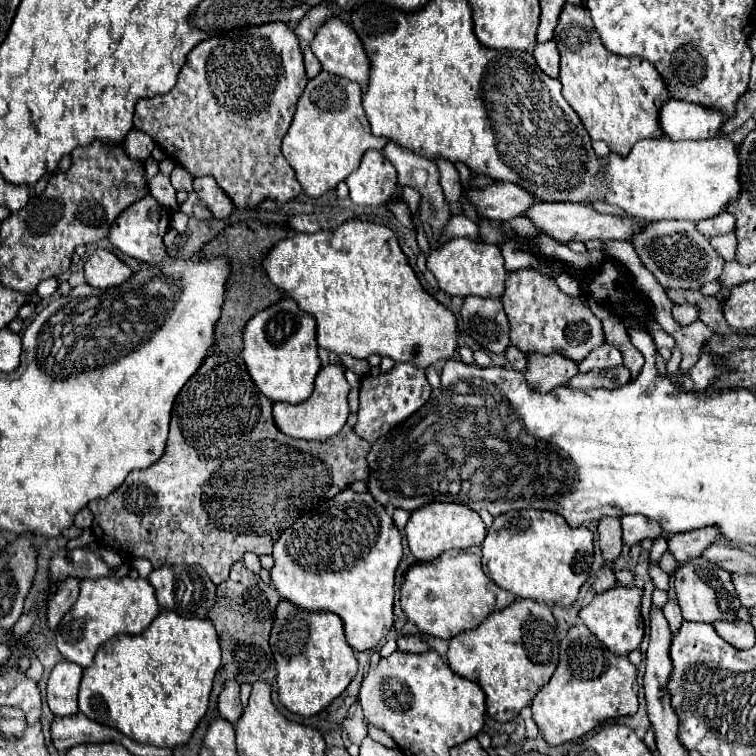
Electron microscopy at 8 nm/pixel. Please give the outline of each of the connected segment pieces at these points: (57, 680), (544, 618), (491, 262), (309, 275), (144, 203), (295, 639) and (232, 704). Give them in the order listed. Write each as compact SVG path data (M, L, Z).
M67 660L59 662L49 676L47 682L47 704L57 718L75 716L77 710L77 690L81 680L81 666L71 664Z
M517 600L515 604L507 606L501 612L489 614L477 628L471 632L461 632L461 636L453 636L449 642L449 666L455 674L477 682L485 692L487 702L487 714L495 718L497 722L509 722L513 720L539 692L543 684L549 682L557 668L557 656L559 656L559 638L557 638L557 622L551 614L551 610L535 600Z
M453 238L445 246L431 250L427 254L427 268L435 274L439 288L449 296L481 296L481 298L501 298L505 290L507 270L499 246L475 242L471 238Z
M349 220L349 222L341 224L337 230L321 230L321 232L315 232L315 234L305 234L305 232L301 232L301 234L295 234L295 236L291 236L291 238L285 238L285 240L277 242L277 244L271 248L271 252L267 254L263 266L265 266L265 270L267 270L269 278L271 278L271 282L273 282L277 288L285 290L291 298L295 298L297 304L299 304L299 308L301 308L303 312L309 312L309 314L317 320L317 342L319 342L319 346L325 348L325 350L331 350L331 352L335 352L335 354L339 354L339 356L341 356L341 354L349 354L349 356L353 356L353 358L369 358L371 354L389 356L389 358L393 358L395 362L411 362L411 364L415 364L417 368L421 368L423 372L425 372L429 366L433 366L437 360L449 360L449 358L455 354L455 348L457 348L457 318L455 318L455 314L453 314L451 310L447 310L441 302L437 302L429 292L425 292L425 288L421 286L421 282L419 282L419 278L415 276L413 268L409 266L405 254L401 252L399 242L397 242L393 230L387 228L387 226L381 226L381 224L375 224L375 222L363 222L363 220Z
M149 194L139 202L133 202L129 208L125 208L125 212L121 212L121 216L117 216L117 220L111 224L109 230L109 242L131 258L137 258L147 264L159 264L165 258L163 236L169 230L169 224L171 224L171 210L163 208Z
M281 600L275 608L271 648L277 664L277 688L283 706L299 716L315 716L353 680L357 658L345 640L343 620L333 612L309 612Z
M227 680L223 684L223 690L219 694L219 704L217 704L219 714L229 720L231 724L235 724L239 720L239 716L243 714L243 706L239 702L239 684L235 680Z

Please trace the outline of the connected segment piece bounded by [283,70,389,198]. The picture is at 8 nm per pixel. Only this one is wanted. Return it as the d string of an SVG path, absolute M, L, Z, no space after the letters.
M321 70L309 80L297 110L283 138L283 156L297 172L297 180L307 196L321 196L345 180L361 162L367 150L381 150L389 140L369 132L369 122L361 106L361 86Z

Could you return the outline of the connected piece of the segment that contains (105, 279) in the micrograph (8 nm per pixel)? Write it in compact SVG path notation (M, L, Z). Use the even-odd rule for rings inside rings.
M97 248L85 260L85 278L93 288L111 288L131 278L131 268L123 264L113 252Z

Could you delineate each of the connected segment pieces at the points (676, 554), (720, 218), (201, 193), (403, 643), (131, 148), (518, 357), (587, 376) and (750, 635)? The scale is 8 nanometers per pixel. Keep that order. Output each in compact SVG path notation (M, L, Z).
M701 528L701 530L689 530L685 534L673 534L667 540L669 552L677 560L677 564L683 564L693 556L701 556L701 552L711 546L717 534L719 534L717 528Z
M721 212L713 218L707 218L707 220L701 220L697 222L697 228L707 236L719 236L719 234L727 234L735 228L735 218L729 214L729 212Z
M203 176L193 180L193 188L197 196L207 204L207 208L213 212L215 218L227 218L235 204L229 202L229 196L225 196L225 190L215 182L213 176Z
M401 636L397 638L397 648L401 652L425 652L429 650L429 644L419 636Z
M133 128L133 130L129 130L129 134L125 136L123 146L125 146L125 152L127 152L131 158L135 158L135 160L139 160L139 162L145 162L145 160L149 158L151 150L155 148L155 142L153 142L153 138L147 136L145 132Z
M509 346L507 352L505 352L505 356L507 356L507 364L509 364L511 368L525 372L525 368L527 368L527 354L525 354L525 352L521 352L521 350L515 348L515 346Z
M621 364L617 368L611 370L593 370L593 372L585 372L585 374L577 374L571 378L569 386L577 388L577 390L585 390L585 388L617 388L627 384L631 378L631 372Z
M733 620L733 622L713 622L715 632L727 640L731 646L743 650L743 648L751 648L755 644L755 632L753 626L749 622L741 622L741 620Z

